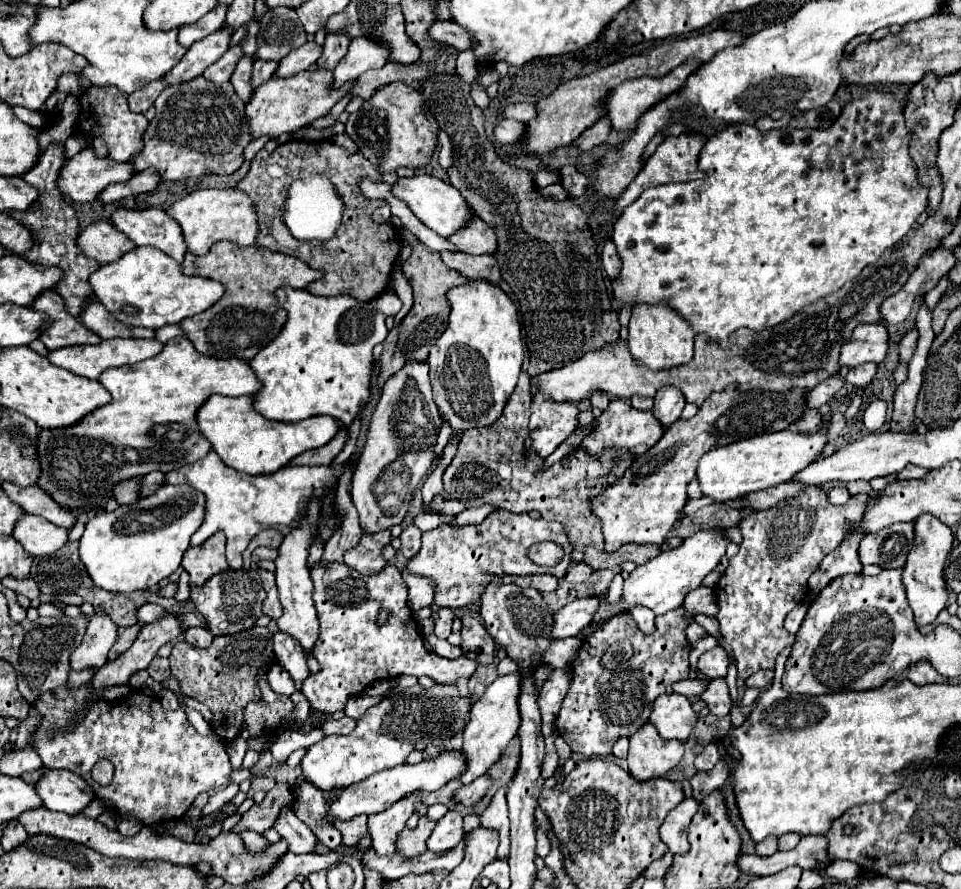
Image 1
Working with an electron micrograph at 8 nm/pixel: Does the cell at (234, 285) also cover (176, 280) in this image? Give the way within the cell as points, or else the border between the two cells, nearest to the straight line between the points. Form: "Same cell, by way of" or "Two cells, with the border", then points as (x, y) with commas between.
Two cells, with the border (179, 325), (185, 318), (196, 316), (213, 306), (225, 293), (223, 285), (217, 281), (209, 280), (199, 275), (183, 274), (181, 263)

